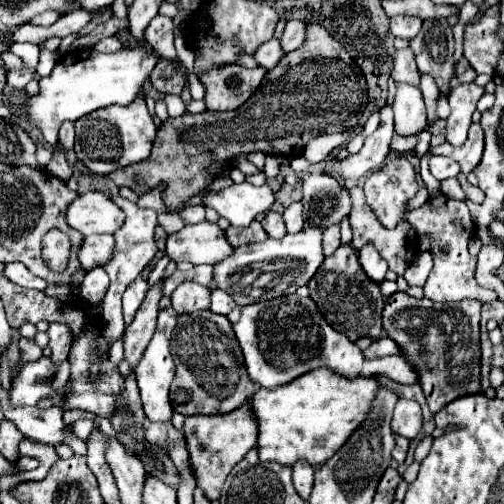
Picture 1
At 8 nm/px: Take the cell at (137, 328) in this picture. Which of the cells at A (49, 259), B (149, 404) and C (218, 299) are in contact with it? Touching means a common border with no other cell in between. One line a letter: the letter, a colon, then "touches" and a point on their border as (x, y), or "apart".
A: apart
B: touches (149, 340)
C: apart

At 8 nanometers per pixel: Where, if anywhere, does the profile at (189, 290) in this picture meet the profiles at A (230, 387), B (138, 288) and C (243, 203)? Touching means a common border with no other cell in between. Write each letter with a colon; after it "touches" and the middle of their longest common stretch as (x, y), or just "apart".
A: touches (193, 310)
B: apart
C: apart

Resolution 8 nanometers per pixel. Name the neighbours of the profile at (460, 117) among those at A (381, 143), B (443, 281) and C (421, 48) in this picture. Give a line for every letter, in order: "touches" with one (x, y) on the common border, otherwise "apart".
A: apart
B: apart
C: touches (451, 90)

